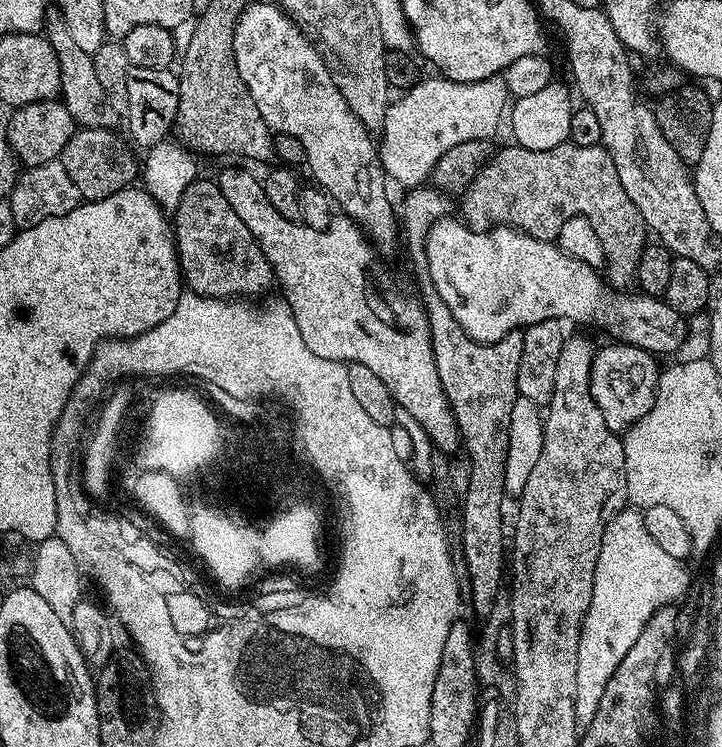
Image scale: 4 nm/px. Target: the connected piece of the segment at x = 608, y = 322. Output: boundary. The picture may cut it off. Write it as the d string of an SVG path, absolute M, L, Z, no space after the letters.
M445 218L430 226L424 260L428 264L427 279L436 287L438 294L442 294L442 302L450 306L450 314L454 314L470 338L483 344L492 344L506 334L525 330L532 324L547 320L573 320L576 324L594 324L598 328L605 328L613 341L633 344L653 354L679 353L682 342L688 336L688 326L685 317L680 316L678 310L674 310L674 306L670 306L663 298L643 294L628 296L632 294L613 290L605 277L596 273L599 271L593 265L566 254L560 249L559 243L539 240L519 228L501 226L491 228L488 232L475 232L463 219L452 219Z

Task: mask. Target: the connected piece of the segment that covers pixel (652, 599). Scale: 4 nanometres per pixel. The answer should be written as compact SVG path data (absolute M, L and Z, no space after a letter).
M625 510L613 518L606 526L604 537L602 538L602 550L598 550L598 566L594 570L594 594L590 598L590 610L584 619L584 625L580 631L580 641L578 642L578 690L576 691L576 722L577 725L586 726L594 718L594 714L598 710L598 702L602 698L602 690L604 683L610 682L610 674L614 670L618 670L618 662L622 658L626 658L626 653L630 651L630 646L634 646L636 635L642 634L642 626L646 622L650 622L653 611L656 609L656 555L660 553L657 544L653 544L650 538L650 530L646 530L646 522L643 515L636 510Z

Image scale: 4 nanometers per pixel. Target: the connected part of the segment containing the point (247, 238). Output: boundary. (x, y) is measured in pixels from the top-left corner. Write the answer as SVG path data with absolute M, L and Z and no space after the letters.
M200 179L185 183L185 188L183 185L174 209L174 239L183 283L200 296L260 298L256 296L274 284L266 254L262 254L254 234L246 230L242 218L226 202L219 183Z

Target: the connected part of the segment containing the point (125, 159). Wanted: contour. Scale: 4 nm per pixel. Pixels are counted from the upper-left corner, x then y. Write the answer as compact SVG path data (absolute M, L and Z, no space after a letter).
M80 128L62 150L59 160L62 166L66 166L66 174L70 174L70 179L74 181L74 186L78 186L85 201L110 198L110 194L118 194L123 188L129 187L135 181L132 180L135 176L137 179L137 153L123 135L116 135L120 134L110 128Z

